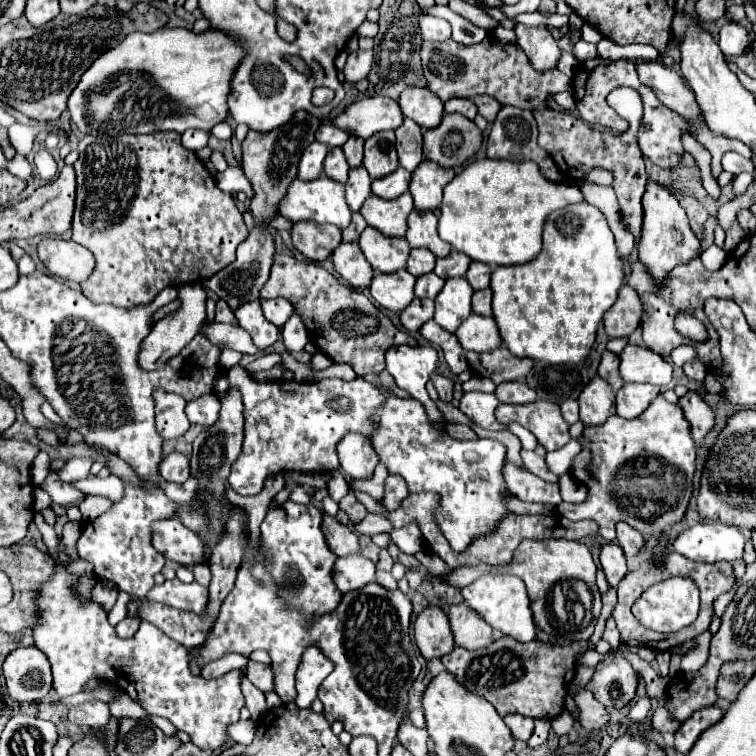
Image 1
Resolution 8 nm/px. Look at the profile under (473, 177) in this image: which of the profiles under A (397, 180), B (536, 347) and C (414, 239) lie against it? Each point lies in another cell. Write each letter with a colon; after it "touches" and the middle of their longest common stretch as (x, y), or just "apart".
A: apart
B: touches (541, 237)
C: touches (440, 236)

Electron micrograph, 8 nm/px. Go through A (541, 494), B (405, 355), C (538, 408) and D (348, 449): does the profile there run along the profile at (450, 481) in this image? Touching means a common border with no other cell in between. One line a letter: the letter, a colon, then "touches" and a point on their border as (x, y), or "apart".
A: touches (503, 477)
B: touches (423, 408)
C: apart
D: touches (375, 449)

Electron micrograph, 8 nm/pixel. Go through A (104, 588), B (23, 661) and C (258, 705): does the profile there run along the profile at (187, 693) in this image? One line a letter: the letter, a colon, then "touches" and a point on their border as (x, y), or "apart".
A: touches (100, 603)
B: touches (48, 661)
C: touches (241, 691)

